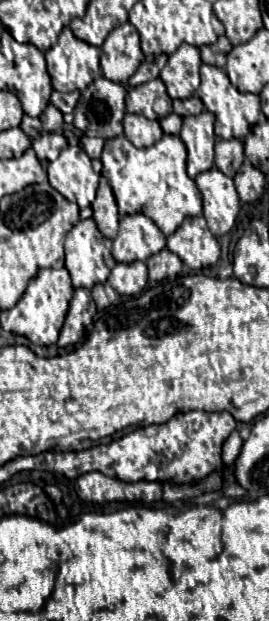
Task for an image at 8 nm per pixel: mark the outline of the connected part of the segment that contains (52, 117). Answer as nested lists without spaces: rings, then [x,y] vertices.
[[[50,103],[46,109],[44,109],[44,113],[40,115],[40,121],[42,121],[42,125],[44,125],[44,131],[56,131],[56,129],[60,129],[62,127],[62,113]]]

